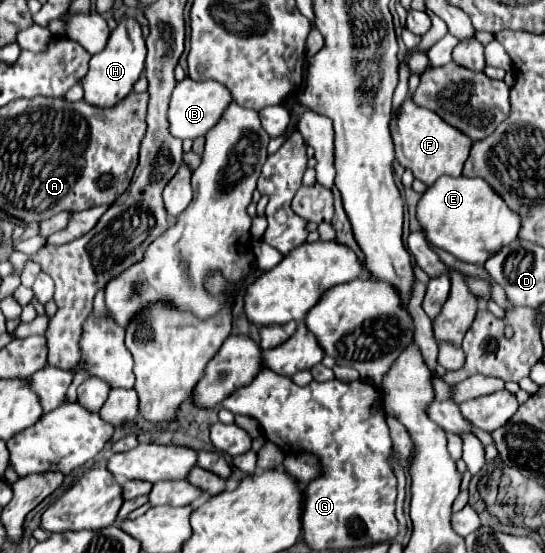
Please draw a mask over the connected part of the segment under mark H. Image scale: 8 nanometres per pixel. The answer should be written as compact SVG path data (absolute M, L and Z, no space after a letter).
M121 16L117 20L117 28L109 36L105 50L101 50L99 54L91 58L89 72L87 76L83 76L81 86L85 90L85 102L97 108L113 108L125 96L129 96L133 90L133 84L143 72L145 54L147 54L147 48L145 48L145 40L141 34L141 24L131 16Z

